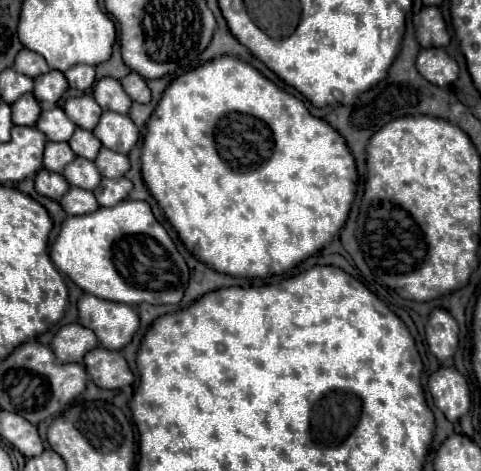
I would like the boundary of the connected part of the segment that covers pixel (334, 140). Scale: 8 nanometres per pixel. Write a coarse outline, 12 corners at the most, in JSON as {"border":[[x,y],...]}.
{"border":[[232,55],[168,85],[142,177],[218,273],[344,227],[344,137]]}

